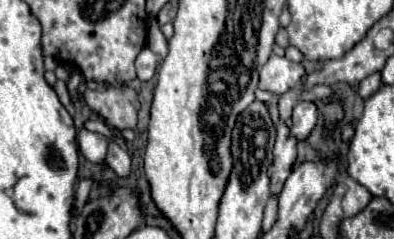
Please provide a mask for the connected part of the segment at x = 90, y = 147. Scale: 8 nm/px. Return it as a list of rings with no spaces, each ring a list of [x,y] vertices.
[[[81,129],[77,133],[77,145],[79,145],[79,151],[83,153],[83,157],[87,161],[91,161],[91,163],[105,161],[107,147],[109,147],[109,141],[107,141],[105,135],[93,133],[93,131],[87,131],[87,129]]]

